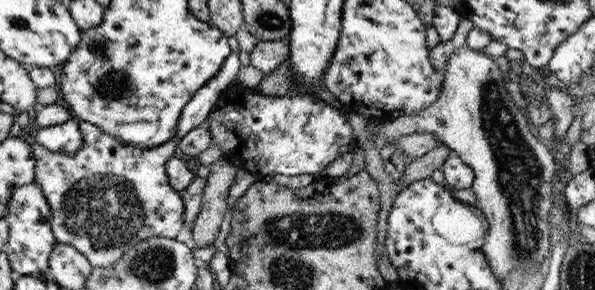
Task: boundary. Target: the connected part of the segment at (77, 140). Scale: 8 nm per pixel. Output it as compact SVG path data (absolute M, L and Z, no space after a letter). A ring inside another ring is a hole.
M75 117L61 125L41 127L31 140L43 145L51 152L65 153L69 157L83 147L83 134Z

